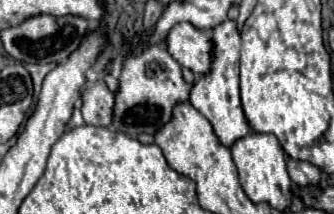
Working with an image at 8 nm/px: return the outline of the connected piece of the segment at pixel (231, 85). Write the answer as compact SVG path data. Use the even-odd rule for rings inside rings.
M223 21L223 25L217 25L213 29L213 61L211 61L211 69L209 73L201 75L193 87L191 87L191 93L189 93L189 103L199 111L203 113L209 123L213 125L213 131L215 135L219 137L219 141L223 145L231 145L235 143L237 139L245 137L251 127L245 119L245 113L243 113L243 107L241 107L241 99L239 99L239 51L241 51L241 37L239 37L239 29L237 29L237 21Z

